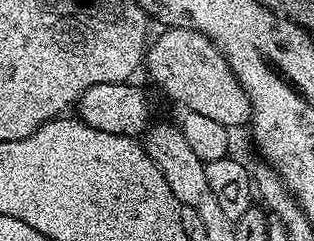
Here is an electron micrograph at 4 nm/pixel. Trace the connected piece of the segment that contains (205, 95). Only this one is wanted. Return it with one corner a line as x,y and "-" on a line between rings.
168,27
160,30
162,33
148,42
143,62
144,72
149,72
149,77
174,101
182,105
182,110
199,115
208,115
226,127
241,125
250,120
253,108
249,102
247,91
235,79
227,59
212,43
199,31
190,29
171,29

